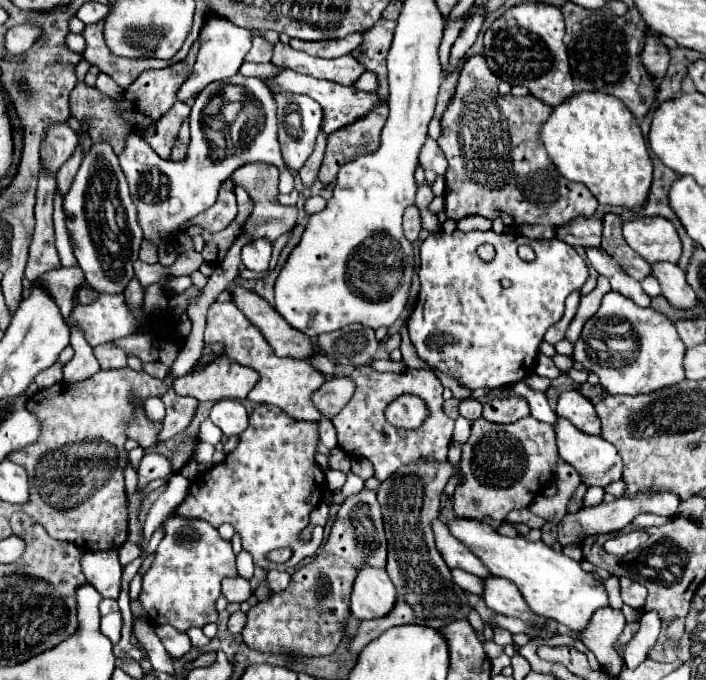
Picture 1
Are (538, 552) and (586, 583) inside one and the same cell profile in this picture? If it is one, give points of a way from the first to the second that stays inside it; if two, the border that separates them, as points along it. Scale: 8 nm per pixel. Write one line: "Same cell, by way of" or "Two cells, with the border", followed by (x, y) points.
Same cell, by way of (558, 576)

